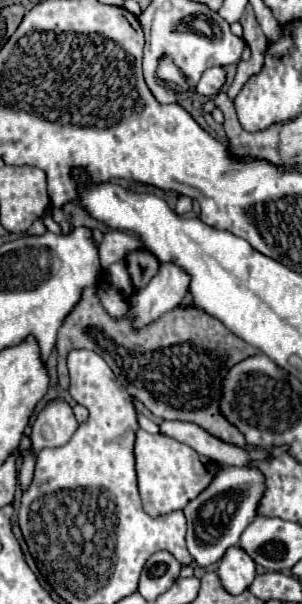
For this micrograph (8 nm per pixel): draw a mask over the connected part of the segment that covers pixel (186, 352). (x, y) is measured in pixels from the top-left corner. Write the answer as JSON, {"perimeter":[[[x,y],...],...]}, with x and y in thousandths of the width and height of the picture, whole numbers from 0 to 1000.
{"perimeter":[[[285,474],[258,503],[212,526],[192,546],[192,619],[219,642],[219,589],[245,576],[291,576],[358,599],[397,636],[437,659],[464,662],[510,689],[543,695],[609,695],[656,702],[735,732],[808,742],[808,722],[728,685],[728,632],[748,616],[795,596],[854,586],[854,579],[775,556],[728,530],[689,523],[662,510],[576,510],[523,533],[444,546],[430,523],[404,530],[364,526],[318,493],[318,474]]]}

